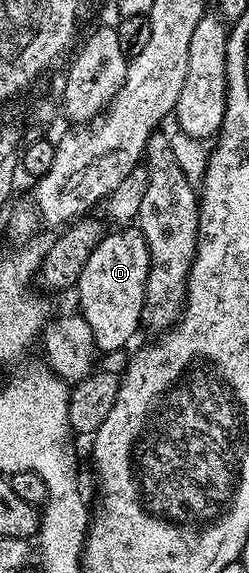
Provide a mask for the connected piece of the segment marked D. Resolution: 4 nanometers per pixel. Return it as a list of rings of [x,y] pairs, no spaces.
[[[117,227],[106,232],[91,251],[75,286],[81,304],[79,316],[91,327],[93,344],[98,350],[113,353],[121,349],[137,333],[141,312],[147,306],[145,285],[149,282],[149,248],[141,230],[136,227]]]

